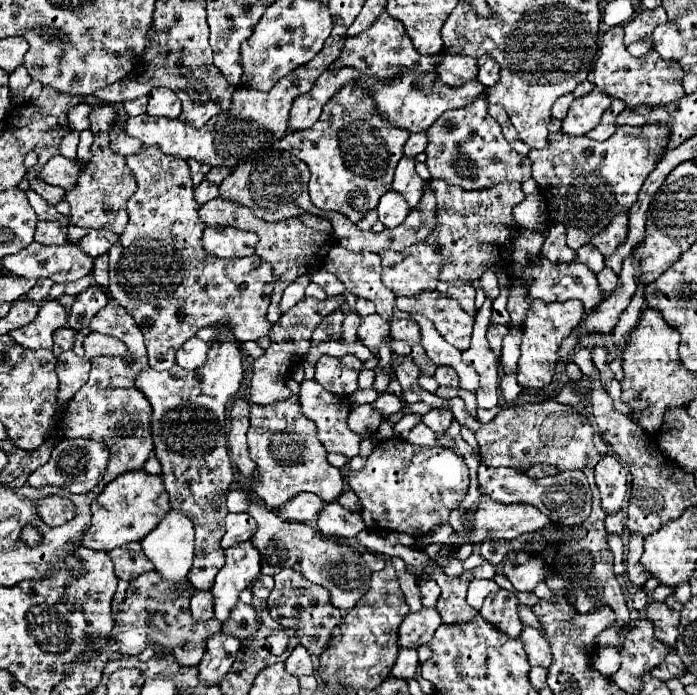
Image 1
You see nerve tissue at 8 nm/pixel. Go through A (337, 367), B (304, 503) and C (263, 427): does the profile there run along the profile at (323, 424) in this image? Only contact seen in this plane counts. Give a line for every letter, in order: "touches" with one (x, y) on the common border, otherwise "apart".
A: touches (328, 390)
B: apart
C: touches (310, 420)

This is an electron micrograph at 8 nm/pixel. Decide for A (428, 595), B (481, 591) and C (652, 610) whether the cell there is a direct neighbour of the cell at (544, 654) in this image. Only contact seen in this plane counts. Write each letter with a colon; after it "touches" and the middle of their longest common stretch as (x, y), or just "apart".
A: apart
B: apart
C: apart

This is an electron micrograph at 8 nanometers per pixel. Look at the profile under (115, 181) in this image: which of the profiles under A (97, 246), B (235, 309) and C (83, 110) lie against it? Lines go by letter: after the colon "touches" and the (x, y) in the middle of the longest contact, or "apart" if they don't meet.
A: touches (105, 228)
B: touches (131, 196)
C: touches (89, 118)

